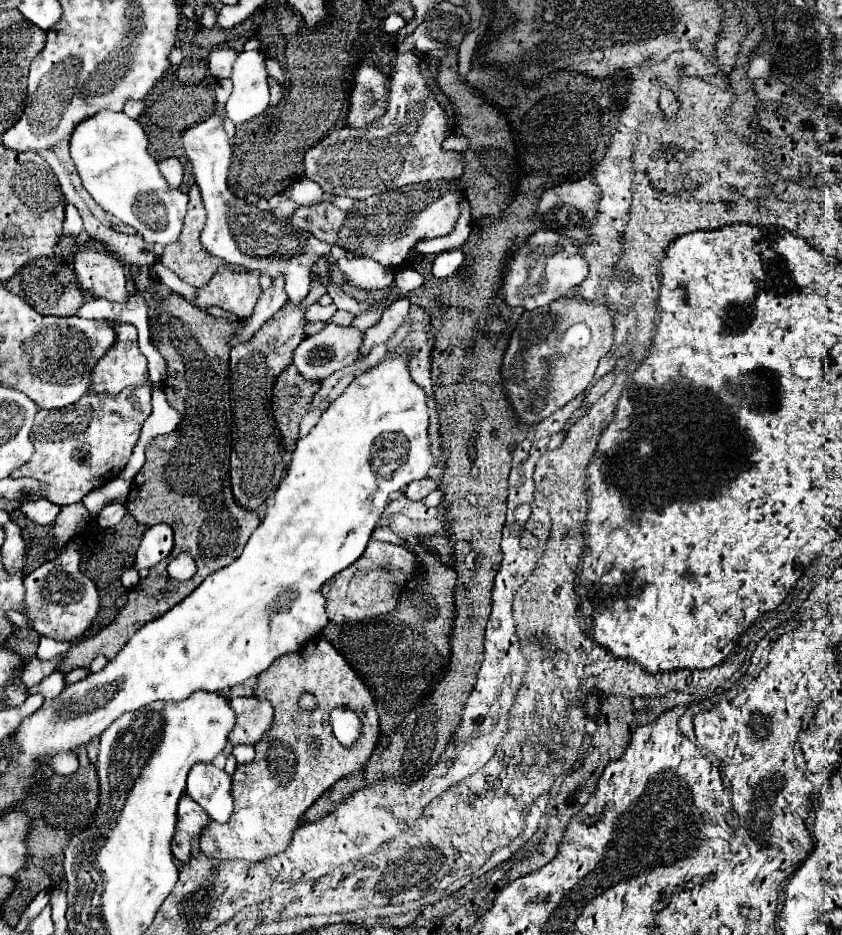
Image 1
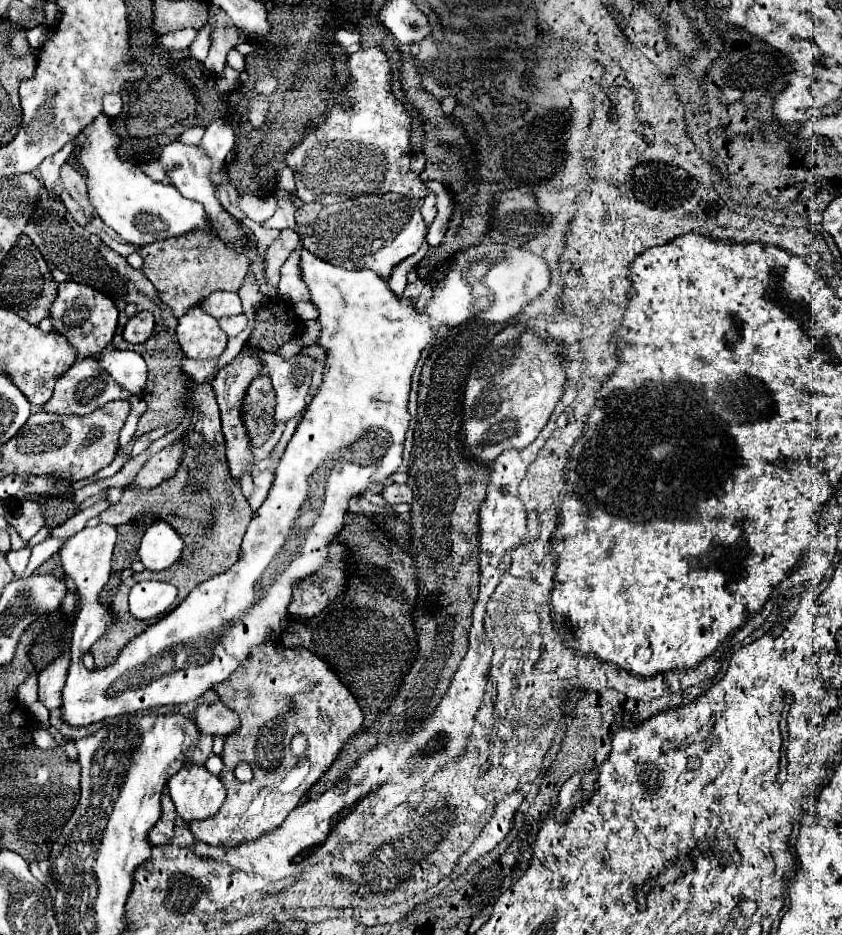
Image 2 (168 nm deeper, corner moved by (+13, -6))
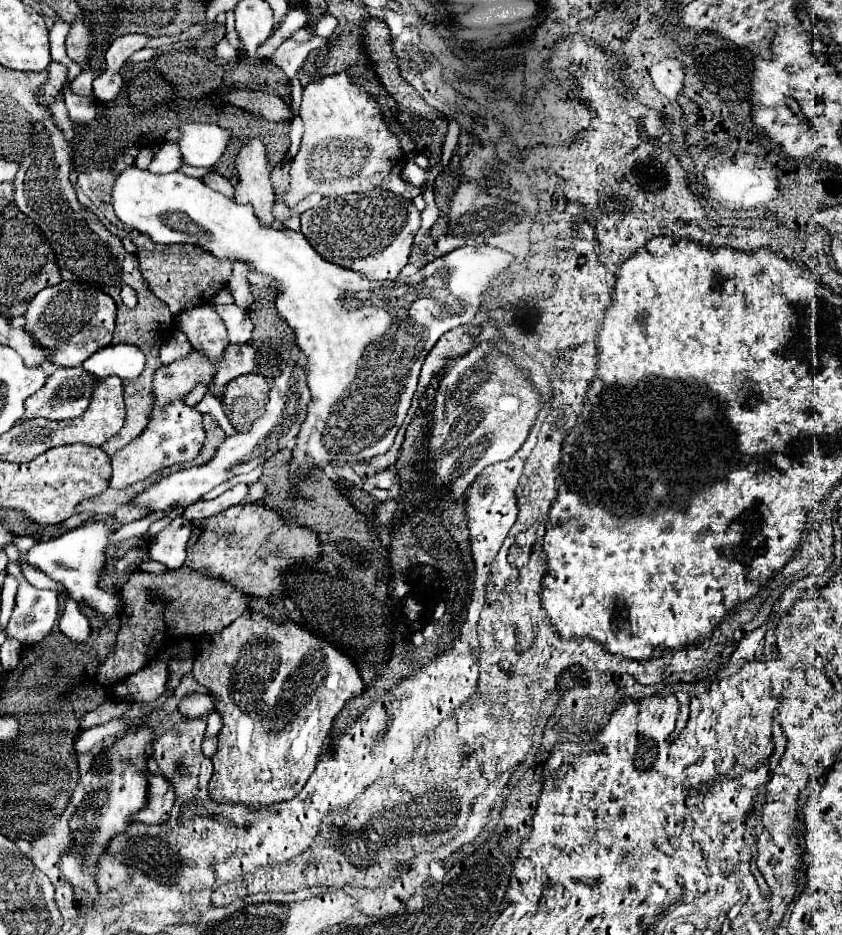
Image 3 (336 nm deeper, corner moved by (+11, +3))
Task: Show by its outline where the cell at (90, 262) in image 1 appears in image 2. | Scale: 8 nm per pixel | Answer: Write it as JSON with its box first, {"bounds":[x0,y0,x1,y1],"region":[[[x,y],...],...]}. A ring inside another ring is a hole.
{"bounds":[49,283,117,357],"region":[[[61,283],[57,299],[53,301],[49,313],[53,321],[53,331],[63,335],[83,357],[101,353],[107,347],[107,343],[111,343],[113,333],[117,329],[115,303],[103,293],[95,291],[93,287],[81,283]]]}

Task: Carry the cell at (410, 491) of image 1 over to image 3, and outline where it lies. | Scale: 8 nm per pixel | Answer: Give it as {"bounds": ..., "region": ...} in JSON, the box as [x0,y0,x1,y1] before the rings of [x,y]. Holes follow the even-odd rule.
{"bounds":[367,470,399,490],"region":[[[385,470],[385,472],[379,472],[379,474],[373,474],[367,478],[373,486],[381,488],[381,490],[393,490],[399,486],[399,476],[395,470]]]}

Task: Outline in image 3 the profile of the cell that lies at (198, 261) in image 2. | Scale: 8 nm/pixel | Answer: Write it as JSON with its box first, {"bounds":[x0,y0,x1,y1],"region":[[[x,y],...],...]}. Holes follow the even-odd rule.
{"bounds":[135,234,231,314],"region":[[[139,234],[135,240],[139,268],[153,294],[163,300],[173,314],[187,310],[191,306],[209,304],[211,298],[227,288],[231,280],[231,260],[219,260],[201,246],[191,244],[157,244],[147,234]]]}

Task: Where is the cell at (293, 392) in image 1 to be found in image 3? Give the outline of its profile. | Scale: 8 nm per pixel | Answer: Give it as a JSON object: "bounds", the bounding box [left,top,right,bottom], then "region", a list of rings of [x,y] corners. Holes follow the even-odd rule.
{"bounds":[223,372,269,432],"region":[[[257,372],[243,374],[225,386],[223,410],[237,432],[245,432],[265,412],[269,380]]]}

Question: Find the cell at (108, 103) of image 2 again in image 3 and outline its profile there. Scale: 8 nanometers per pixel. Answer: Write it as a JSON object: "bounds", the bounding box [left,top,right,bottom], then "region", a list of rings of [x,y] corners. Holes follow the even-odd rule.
{"bounds":[93,70,123,102],"region":[[[105,70],[101,76],[93,80],[93,96],[103,102],[113,102],[123,88],[123,78],[119,72]]]}

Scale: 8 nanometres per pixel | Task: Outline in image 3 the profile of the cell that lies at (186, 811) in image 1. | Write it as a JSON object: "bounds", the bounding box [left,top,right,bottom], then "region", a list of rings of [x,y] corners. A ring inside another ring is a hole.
{"bounds":[135,774,175,824],"region":[[[151,774],[149,776],[149,806],[135,816],[137,822],[143,824],[165,824],[171,818],[171,808],[175,802],[173,786],[161,778]]]}

